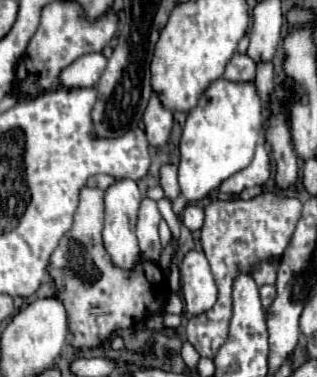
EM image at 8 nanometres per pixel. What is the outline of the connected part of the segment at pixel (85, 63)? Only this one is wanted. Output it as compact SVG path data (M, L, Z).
M88 53L60 71L60 89L90 89L102 77L106 69L106 57L102 53Z

